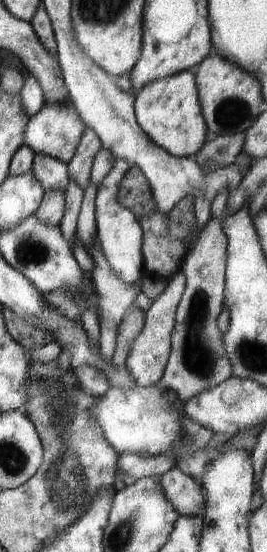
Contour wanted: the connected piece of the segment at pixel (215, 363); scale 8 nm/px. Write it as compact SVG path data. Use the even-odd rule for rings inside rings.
M212 217L206 227L202 227L198 241L189 249L181 265L186 277L185 290L177 307L172 347L159 383L164 391L173 389L182 403L232 377L232 365L224 353L224 332L218 326L218 316L226 309L224 287L227 247L222 221Z

